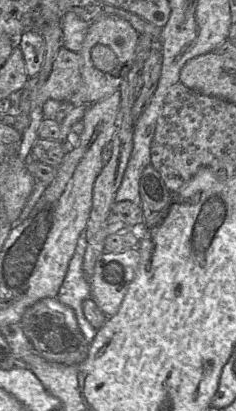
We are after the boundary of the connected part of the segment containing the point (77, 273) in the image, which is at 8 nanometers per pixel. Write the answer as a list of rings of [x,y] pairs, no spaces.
[[[81,236],[56,297],[62,304],[69,306],[74,311],[81,332],[88,343],[91,343],[97,330],[86,319],[82,310],[83,301],[91,298],[90,281],[86,279],[83,270],[85,250],[86,239]]]

